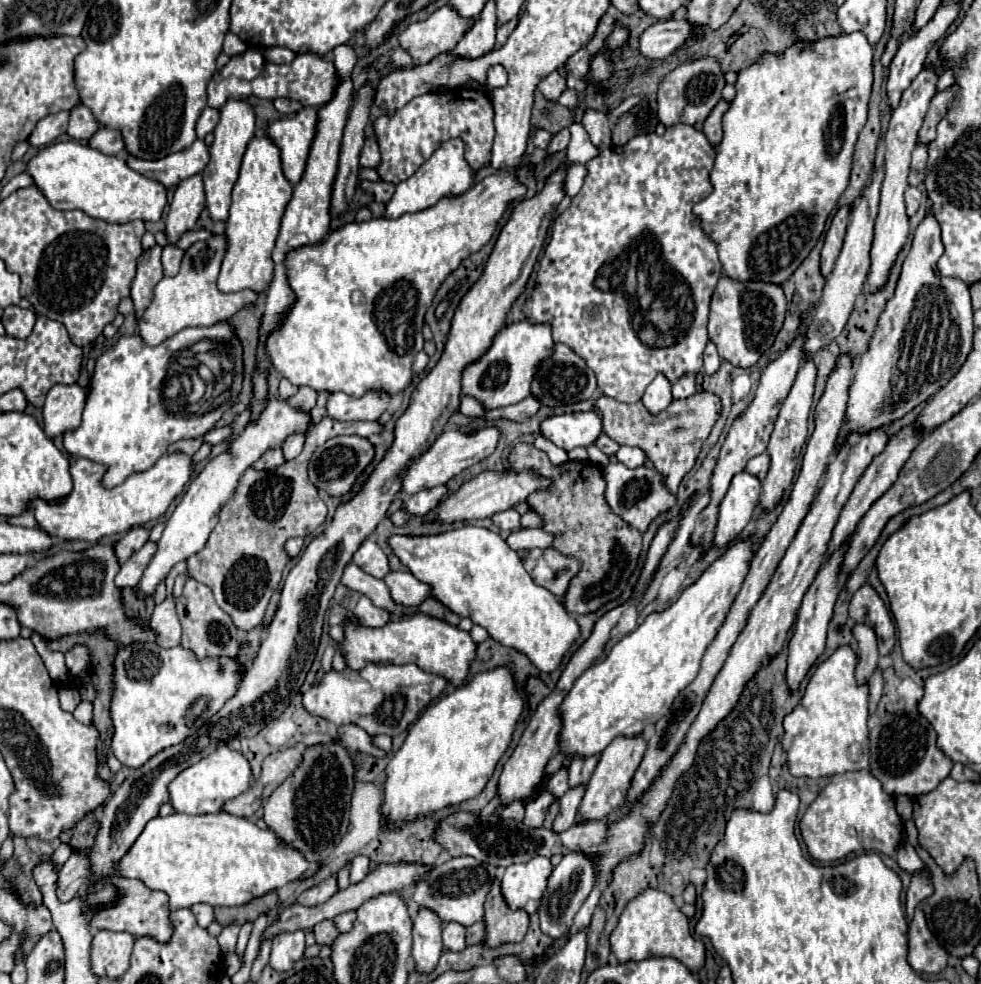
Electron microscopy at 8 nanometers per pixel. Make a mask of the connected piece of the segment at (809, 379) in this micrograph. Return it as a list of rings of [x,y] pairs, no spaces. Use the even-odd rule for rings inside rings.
[[[813,358],[805,360],[805,364],[799,368],[797,380],[795,380],[789,396],[781,404],[781,410],[779,410],[779,416],[775,420],[771,440],[769,440],[769,446],[767,446],[767,452],[771,456],[771,468],[767,472],[767,478],[763,480],[763,494],[761,494],[761,502],[759,502],[761,508],[773,508],[781,500],[783,492],[793,482],[795,466],[797,466],[797,460],[801,456],[801,448],[807,440],[807,418],[809,418],[809,410],[811,410],[811,402],[813,402],[815,378],[817,378],[817,366],[815,366]]]

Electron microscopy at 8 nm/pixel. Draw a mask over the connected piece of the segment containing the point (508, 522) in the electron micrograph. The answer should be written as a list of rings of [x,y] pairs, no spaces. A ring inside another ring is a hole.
[[[505,510],[505,512],[499,512],[493,516],[493,522],[501,528],[501,530],[517,530],[521,524],[519,524],[519,514],[515,510]]]

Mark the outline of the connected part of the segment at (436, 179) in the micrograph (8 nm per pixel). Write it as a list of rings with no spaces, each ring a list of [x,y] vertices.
[[[447,140],[433,152],[433,156],[411,178],[397,184],[397,190],[387,204],[385,216],[387,218],[399,218],[407,212],[427,210],[427,208],[435,206],[443,196],[463,194],[465,190],[469,190],[473,186],[473,182],[475,182],[475,170],[469,168],[469,164],[465,160],[463,140]]]

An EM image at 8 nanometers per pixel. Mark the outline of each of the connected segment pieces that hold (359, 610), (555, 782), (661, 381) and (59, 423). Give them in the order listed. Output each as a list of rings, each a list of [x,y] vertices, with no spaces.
[[[361,596],[361,600],[357,602],[353,614],[365,624],[365,626],[383,626],[389,622],[391,614],[385,608],[375,606],[367,596]]]
[[[561,768],[555,772],[547,782],[547,790],[551,790],[555,796],[563,796],[569,790],[569,770]]]
[[[659,374],[659,376],[647,386],[647,390],[645,390],[645,396],[643,396],[645,408],[647,408],[651,414],[659,414],[661,410],[665,410],[665,408],[671,404],[671,400],[673,400],[671,388],[673,388],[671,380],[667,380],[667,376]]]
[[[55,384],[43,406],[43,430],[49,438],[73,430],[81,424],[81,414],[87,404],[89,388],[79,384]]]

